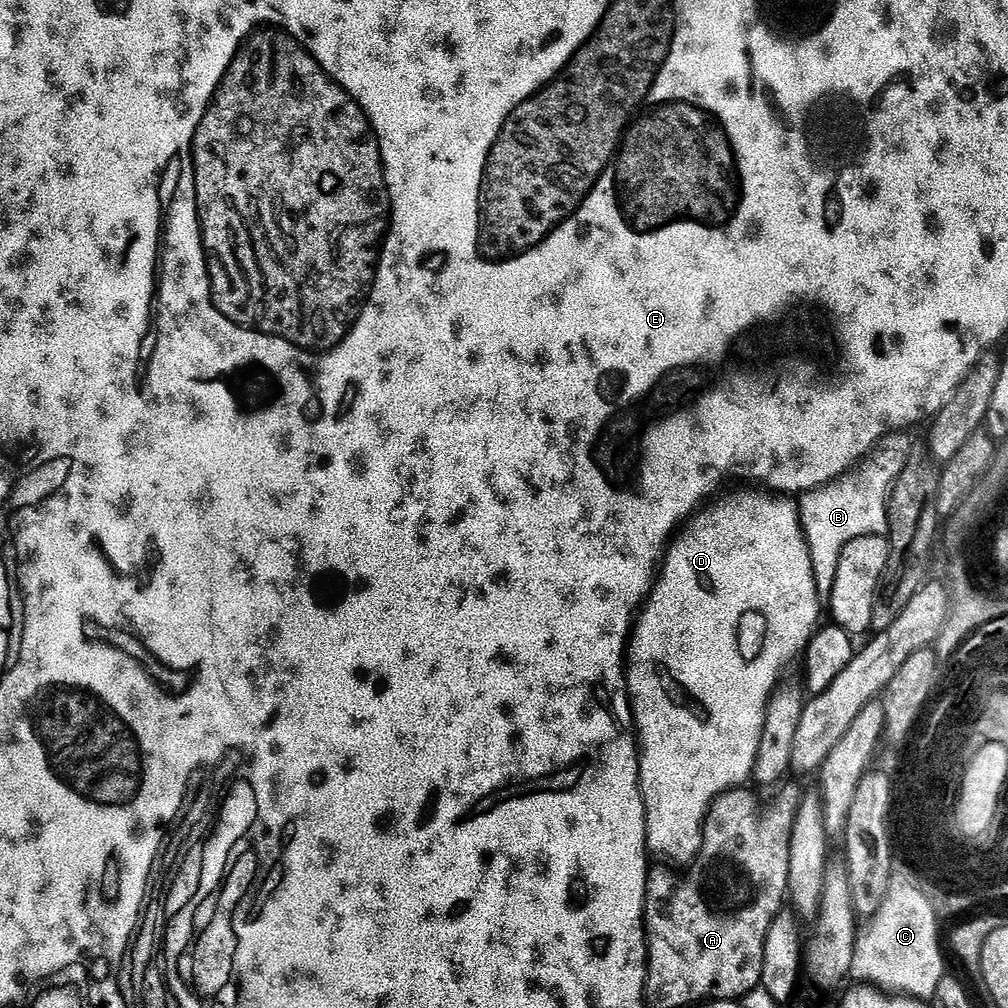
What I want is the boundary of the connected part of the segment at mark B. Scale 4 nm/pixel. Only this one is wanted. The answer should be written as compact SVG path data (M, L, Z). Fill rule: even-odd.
M904 430L889 432L879 444L861 459L856 467L843 472L836 480L811 488L799 497L800 524L808 540L814 570L814 582L821 601L828 602L838 575L838 562L843 547L863 535L888 535L888 498L907 459L914 440Z

